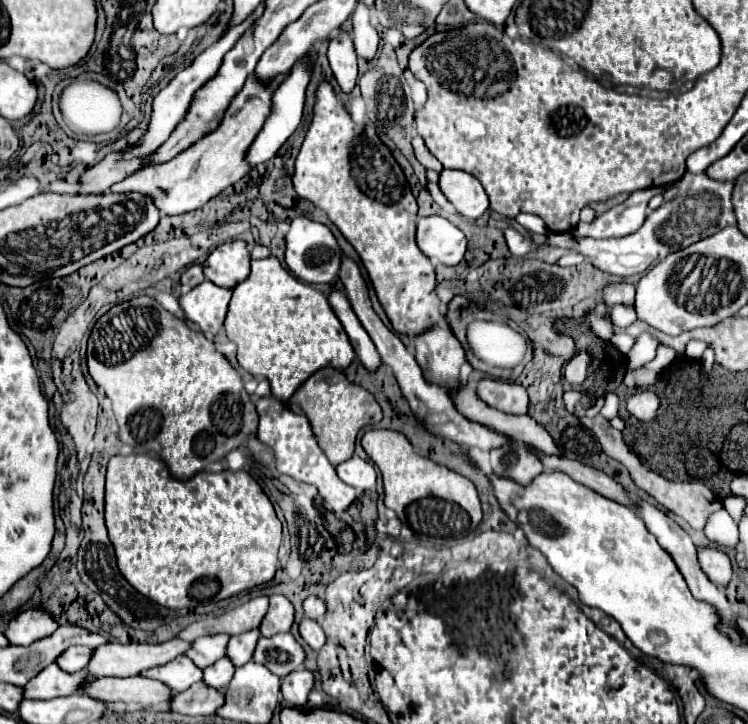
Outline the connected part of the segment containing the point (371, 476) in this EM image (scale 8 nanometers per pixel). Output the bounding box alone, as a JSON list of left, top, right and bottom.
[336,456,376,492]

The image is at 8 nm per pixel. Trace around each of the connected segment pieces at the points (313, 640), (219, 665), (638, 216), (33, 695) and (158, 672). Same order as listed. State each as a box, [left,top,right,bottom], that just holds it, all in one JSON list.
[[298,618,326,650],[204,656,236,688],[572,188,662,238],[24,664,84,700],[142,656,202,692]]

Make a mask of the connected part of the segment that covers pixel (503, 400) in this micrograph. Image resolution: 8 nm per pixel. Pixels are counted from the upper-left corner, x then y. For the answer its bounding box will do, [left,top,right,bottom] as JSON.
[476,378,528,414]

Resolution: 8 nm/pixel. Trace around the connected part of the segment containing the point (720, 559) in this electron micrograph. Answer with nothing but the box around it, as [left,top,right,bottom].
[698,548,732,588]

